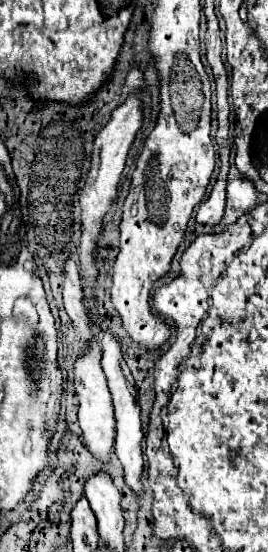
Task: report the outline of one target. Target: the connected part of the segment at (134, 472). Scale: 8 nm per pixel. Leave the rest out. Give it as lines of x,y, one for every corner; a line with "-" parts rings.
107,330
101,338
101,348
103,348
103,358
101,366
107,376
107,386
113,396
113,406
115,406
115,420
117,420
117,440
115,440
115,454
121,460
125,468
125,482
127,486
135,492
135,496
143,496
145,488
141,484
141,474
143,474
143,454
141,454
141,440
143,440
143,428
141,428
141,418
139,418
139,404
137,404
137,390
131,378
131,372
127,368
127,362
123,360
121,346
113,338
113,334

